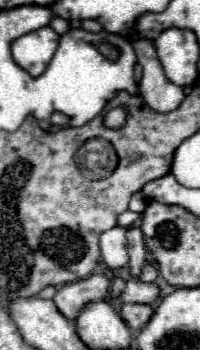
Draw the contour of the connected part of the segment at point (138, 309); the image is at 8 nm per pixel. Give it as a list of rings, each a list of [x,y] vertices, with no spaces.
[[[125,303],[123,309],[121,309],[123,321],[135,331],[143,329],[149,323],[151,315],[153,315],[153,307],[151,305],[129,305],[129,303]]]

